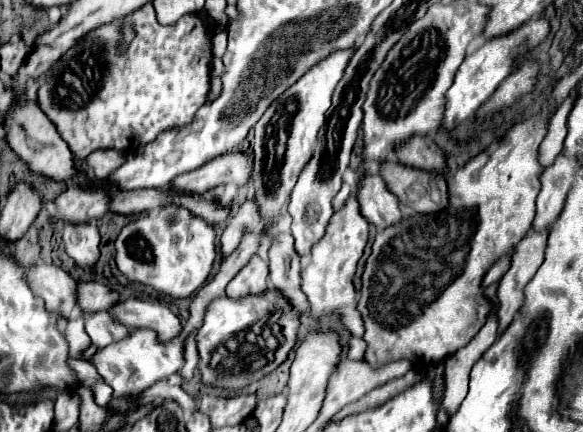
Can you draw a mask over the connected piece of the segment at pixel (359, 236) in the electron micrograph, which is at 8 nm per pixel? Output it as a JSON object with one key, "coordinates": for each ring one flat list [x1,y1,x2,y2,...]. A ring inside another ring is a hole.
{"coordinates":[[352,193,344,209,332,215,326,235,312,247,310,263,302,271,302,291,306,293,306,297,310,291,310,297,308,297,310,317,322,319,328,315,340,315,342,325,355,337,363,336,364,325,362,319,358,319,356,289,352,285,352,277,356,273,356,265,358,265,358,259,362,257,366,241,368,241,368,221,360,215,356,193]]}

